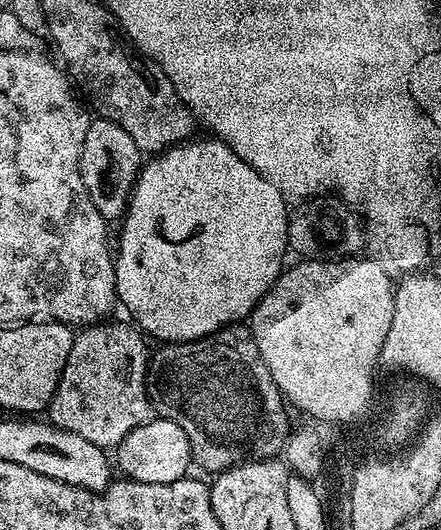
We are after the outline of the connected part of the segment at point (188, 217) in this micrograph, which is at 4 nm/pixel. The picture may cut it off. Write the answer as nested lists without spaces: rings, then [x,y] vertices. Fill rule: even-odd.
[[[215,135],[208,137],[193,136],[183,141],[180,145],[174,145],[164,152],[149,156],[140,166],[140,173],[136,176],[136,186],[132,188],[132,198],[128,201],[128,211],[122,218],[120,229],[120,246],[115,246],[114,260],[116,262],[116,295],[121,306],[132,312],[131,320],[149,338],[157,337],[157,342],[171,343],[173,341],[196,341],[210,333],[216,333],[220,329],[240,323],[243,319],[251,318],[252,310],[256,304],[266,295],[268,288],[280,278],[286,268],[284,252],[289,252],[288,243],[288,216],[286,215],[286,203],[282,203],[282,191],[270,183],[270,179],[262,179],[250,163],[238,159],[234,151],[225,142]]]

